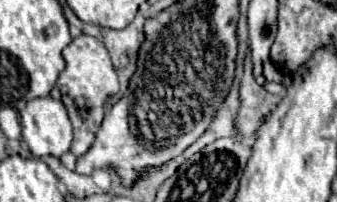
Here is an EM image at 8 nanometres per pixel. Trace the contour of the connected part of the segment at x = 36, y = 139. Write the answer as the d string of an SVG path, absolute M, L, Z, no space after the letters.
M51 96L29 100L21 112L21 126L23 140L37 158L45 154L59 158L71 148L73 130L61 100L53 100Z

